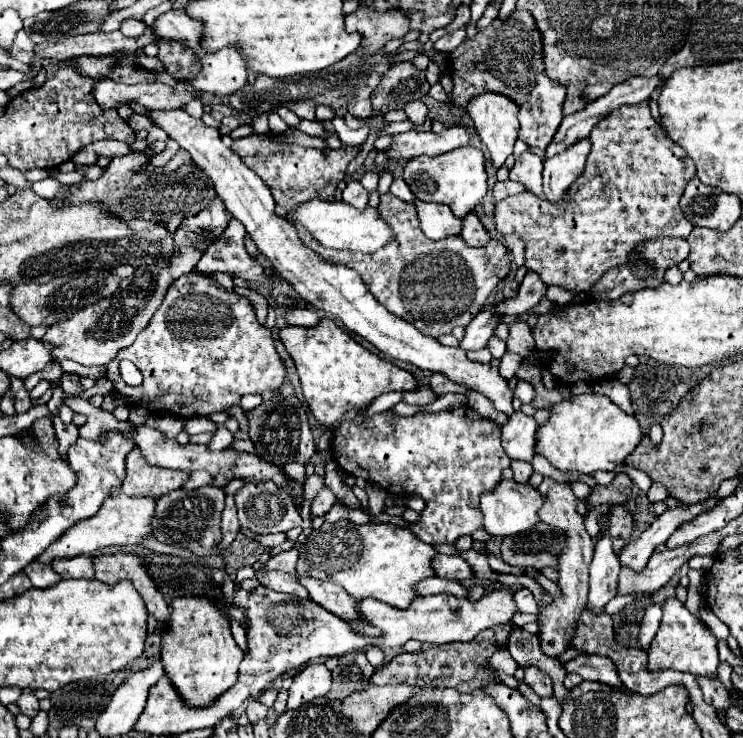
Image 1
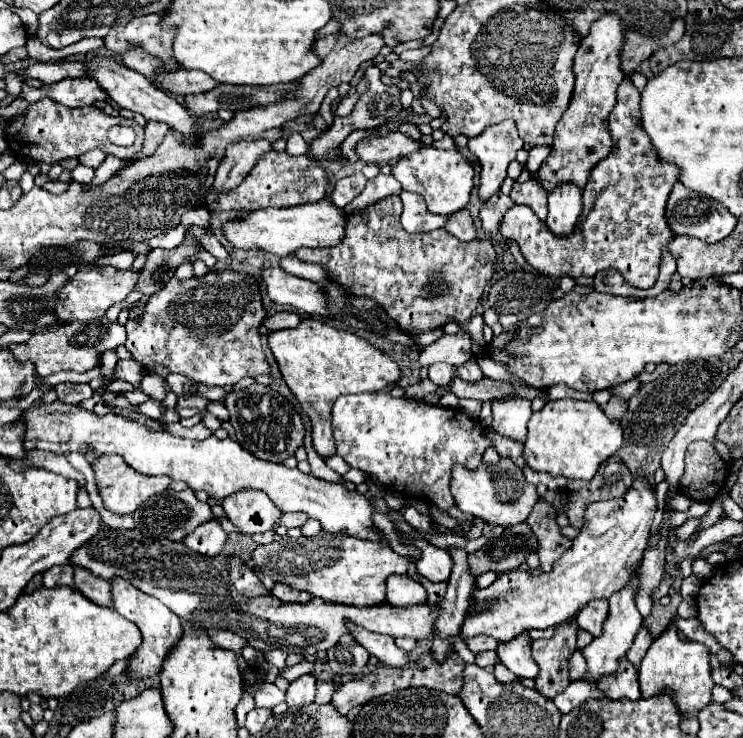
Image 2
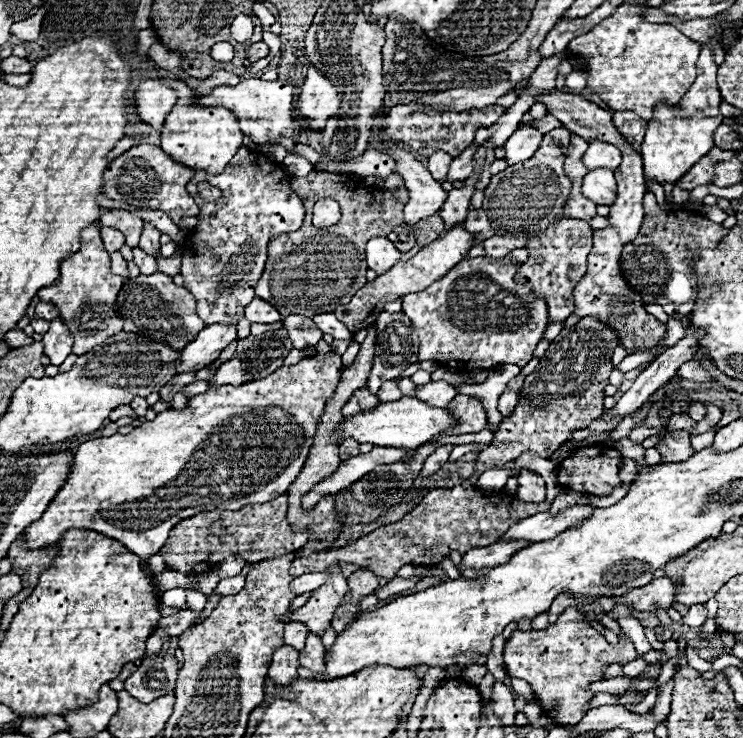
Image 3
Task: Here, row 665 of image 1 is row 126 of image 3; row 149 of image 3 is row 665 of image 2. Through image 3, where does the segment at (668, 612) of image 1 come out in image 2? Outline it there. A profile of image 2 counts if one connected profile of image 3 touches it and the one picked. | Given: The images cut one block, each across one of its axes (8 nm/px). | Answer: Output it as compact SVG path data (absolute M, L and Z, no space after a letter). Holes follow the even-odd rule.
M670 622L670 626L652 642L648 648L640 670L638 670L638 682L642 690L642 698L650 698L662 688L672 688L674 690L674 702L684 718L696 716L700 708L704 708L710 702L714 680L710 676L712 666L710 666L710 650L706 644L694 642L694 640L682 640L680 630L676 622Z

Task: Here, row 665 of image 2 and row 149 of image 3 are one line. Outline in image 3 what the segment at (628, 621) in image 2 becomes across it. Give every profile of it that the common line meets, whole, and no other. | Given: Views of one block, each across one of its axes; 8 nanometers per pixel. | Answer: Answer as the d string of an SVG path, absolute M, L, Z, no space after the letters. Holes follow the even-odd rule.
M592 140L592 142L588 142L588 144L590 144L590 146L588 146L588 150L586 150L584 158L582 158L582 162L586 164L588 170L598 168L598 166L616 170L616 168L620 166L622 154L620 154L620 150L618 150L616 146L606 144L606 142L600 142L600 140Z

